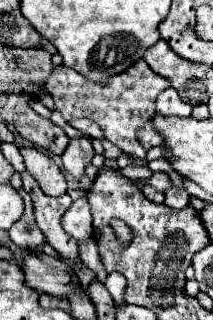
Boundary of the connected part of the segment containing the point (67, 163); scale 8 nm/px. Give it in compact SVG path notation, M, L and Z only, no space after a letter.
M87 136L83 138L73 138L67 146L67 150L63 152L61 160L63 160L63 168L67 174L71 174L75 180L79 180L83 176L83 170L87 164L91 164L91 158L95 156L91 140Z

